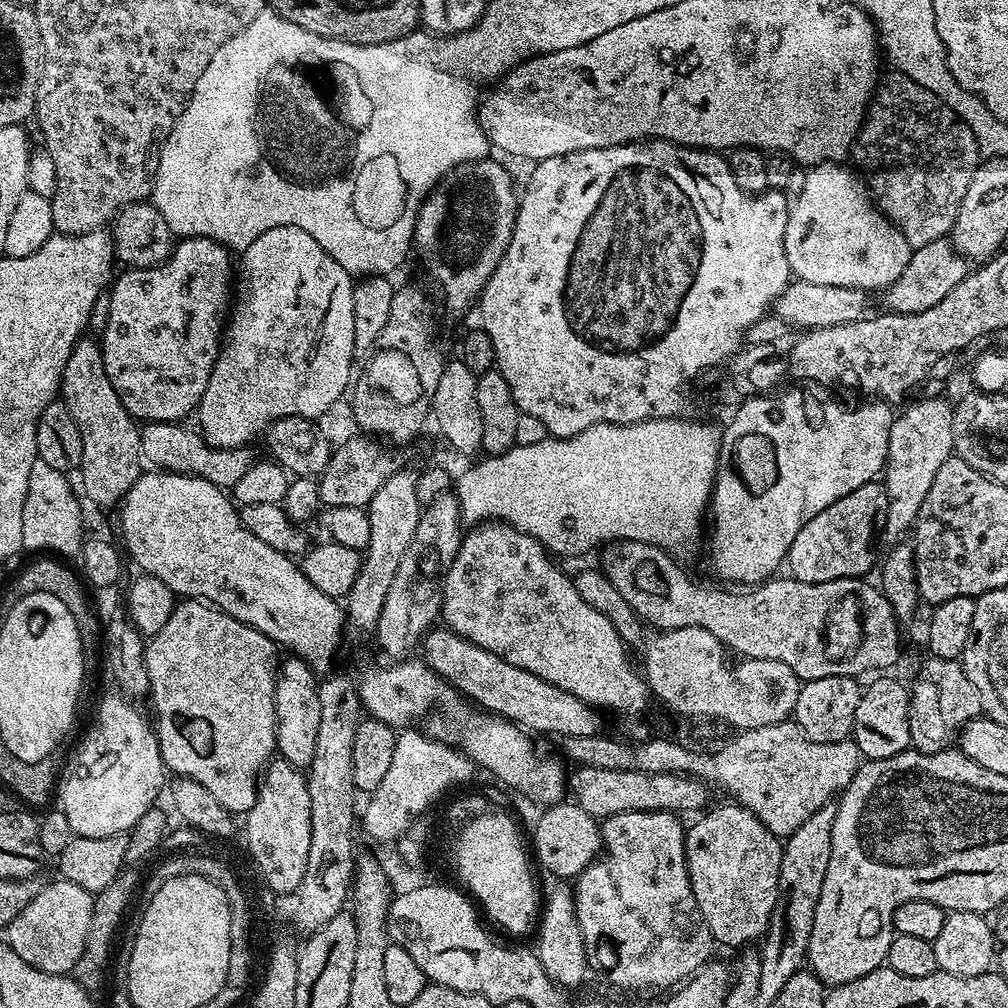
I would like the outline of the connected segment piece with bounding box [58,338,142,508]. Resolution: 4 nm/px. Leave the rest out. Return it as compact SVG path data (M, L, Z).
M89 338L80 339L66 358L66 370L60 375L59 399L70 410L82 434L82 463L78 476L84 479L84 492L96 504L108 508L123 501L125 494L142 475L140 454L141 425L122 406L104 369L104 350Z

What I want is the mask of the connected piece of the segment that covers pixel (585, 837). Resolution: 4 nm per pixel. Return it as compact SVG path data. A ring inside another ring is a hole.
M574 802L549 804L536 820L536 829L530 836L530 848L534 860L552 876L569 876L575 878L597 859L602 848L600 829L597 817L586 814ZM536 851L536 852L535 852ZM540 863L540 864L539 864Z

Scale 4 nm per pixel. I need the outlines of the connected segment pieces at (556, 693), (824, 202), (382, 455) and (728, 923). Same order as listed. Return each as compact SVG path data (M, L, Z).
M446 626L433 627L422 641L423 648L424 663L447 680L461 697L469 696L476 703L473 705L517 724L529 734L545 732L553 737L594 736L601 731L601 713L597 709L580 698L574 698L574 694L566 694L566 690L558 690L558 686L550 686L550 682L538 678L538 674L510 666L510 662L498 658L498 654L490 654L490 650L482 650L482 646L474 646L474 642L462 638Z
M825 162L805 171L804 185L791 201L786 218L784 249L788 267L795 279L818 282L818 286L886 290L906 270L912 247L881 214L857 173L844 166Z
M356 434L353 440L345 444L337 443L333 447L330 462L318 477L321 505L324 508L354 506L367 509L374 494L378 494L378 486L382 486L382 482L386 482L386 478L390 478L390 474L394 474L398 467L395 454L387 452L383 446L379 439L364 434Z
M735 802L727 803L721 808L709 807L707 811L693 819L697 820L692 825L690 823L687 825L684 834L686 870L690 886L694 890L694 898L698 902L700 917L704 919L713 941L717 945L748 946L751 945L748 944L751 940L759 941L768 930L776 899L780 896L778 878L784 849L781 837L770 834L770 830L766 830L766 826L762 826L762 822L758 822L754 814L750 814Z

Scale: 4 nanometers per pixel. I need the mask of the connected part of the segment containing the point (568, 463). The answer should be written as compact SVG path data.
M658 418L643 420L637 424L595 424L582 434L574 434L565 440L549 438L542 442L534 442L534 446L517 444L515 448L504 452L501 456L488 456L488 476L496 476L496 512L500 512L500 522L533 536L544 549L557 557L564 556L571 550L572 544L580 552L588 552L595 544L619 542L621 540L637 540L647 544L657 544L659 548L673 550L679 544L688 544L700 536L700 523L705 523L706 513L710 508L710 497L716 478L716 463L720 453L721 429L712 424L703 424L700 420L684 420L685 418Z

